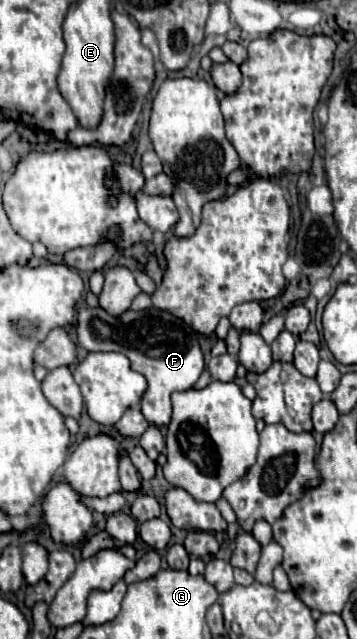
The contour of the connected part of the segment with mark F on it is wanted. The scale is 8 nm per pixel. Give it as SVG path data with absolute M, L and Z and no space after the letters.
M84 308L78 312L78 342L90 352L120 352L126 354L136 372L148 380L148 390L142 396L142 414L154 426L166 426L172 418L170 394L190 390L204 370L204 358L198 344L198 334L180 318L148 308L144 312L128 310L124 316L108 316L102 308Z

